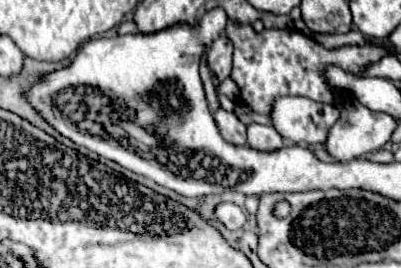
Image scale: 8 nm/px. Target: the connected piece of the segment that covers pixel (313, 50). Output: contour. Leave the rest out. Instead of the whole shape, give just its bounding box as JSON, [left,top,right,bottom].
[227,23,385,113]

